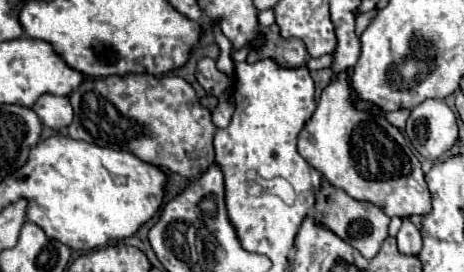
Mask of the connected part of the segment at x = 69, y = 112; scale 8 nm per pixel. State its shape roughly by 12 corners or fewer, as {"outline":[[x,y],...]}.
{"outline":[[43,94],[33,110],[53,130],[73,120],[67,96]]}

